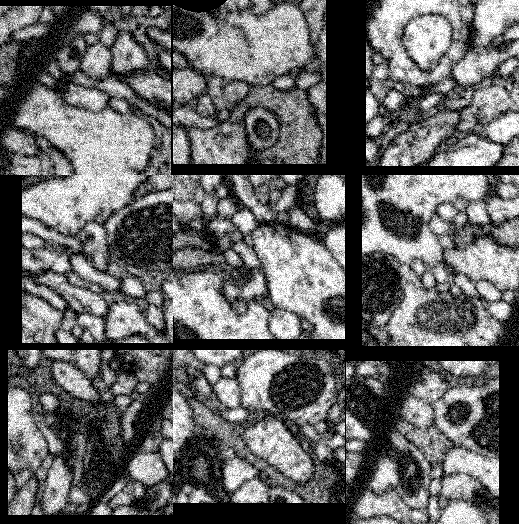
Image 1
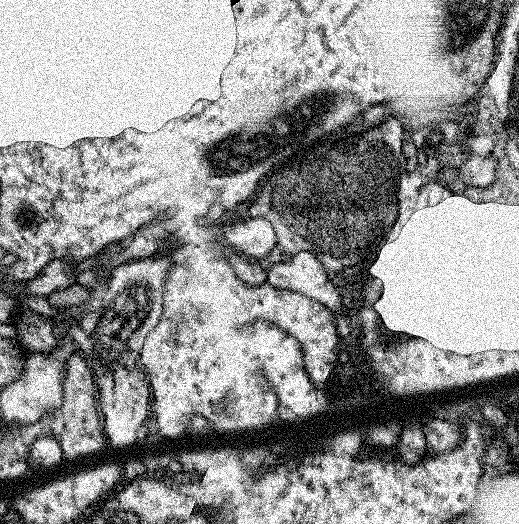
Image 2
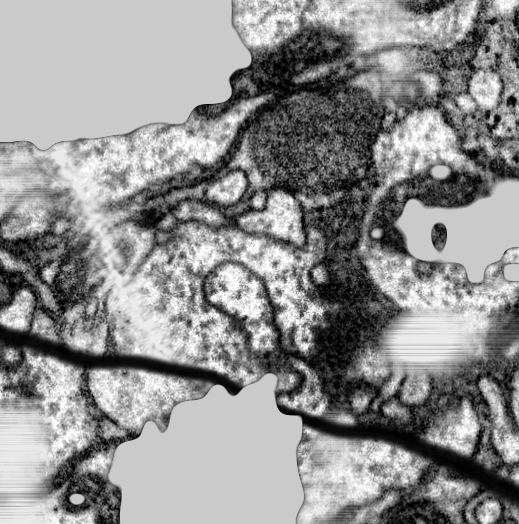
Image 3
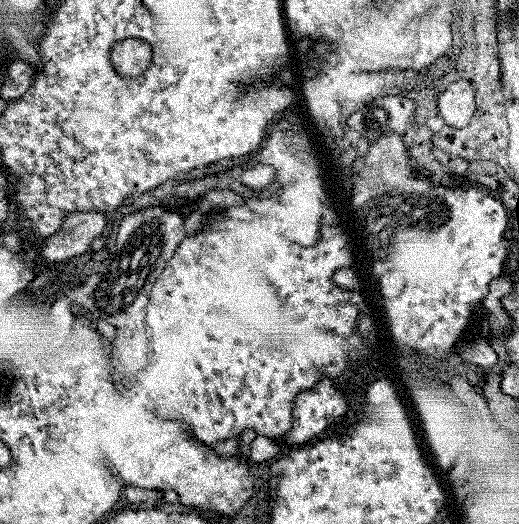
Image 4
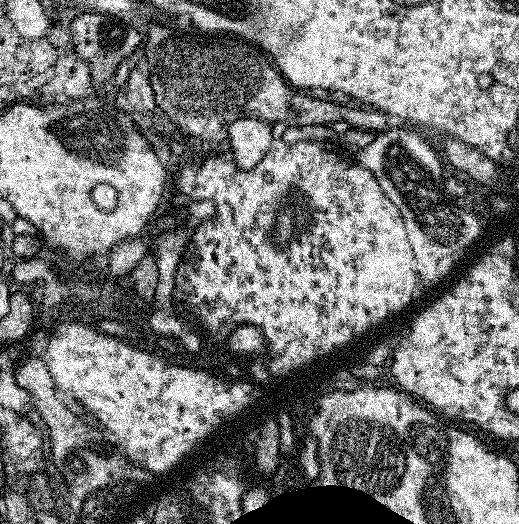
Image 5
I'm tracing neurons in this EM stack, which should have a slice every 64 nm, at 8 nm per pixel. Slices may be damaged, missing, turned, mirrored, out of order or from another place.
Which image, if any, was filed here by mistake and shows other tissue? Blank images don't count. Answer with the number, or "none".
1

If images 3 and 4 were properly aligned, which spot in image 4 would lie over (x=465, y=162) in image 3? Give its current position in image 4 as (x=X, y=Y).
(x=431, y=180)

